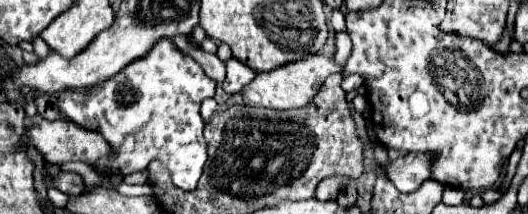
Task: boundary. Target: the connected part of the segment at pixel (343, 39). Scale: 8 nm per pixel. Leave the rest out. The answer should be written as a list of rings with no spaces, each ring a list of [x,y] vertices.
[[[346,31],[342,33],[336,33],[334,37],[334,55],[332,55],[332,61],[340,67],[346,65],[348,57],[350,57],[350,51],[352,51],[352,43],[350,43],[350,37]]]

